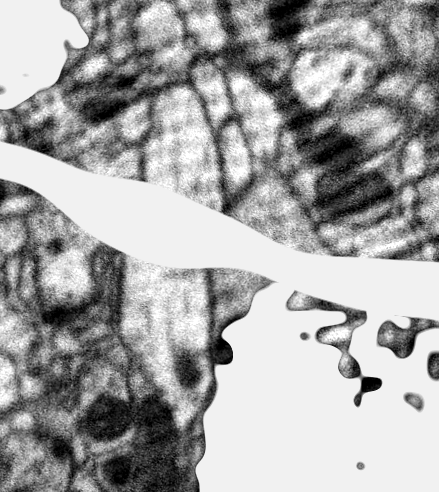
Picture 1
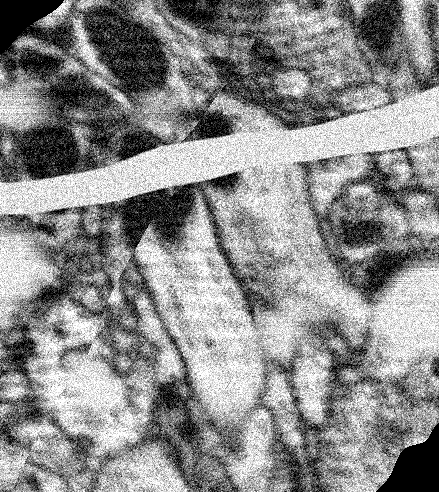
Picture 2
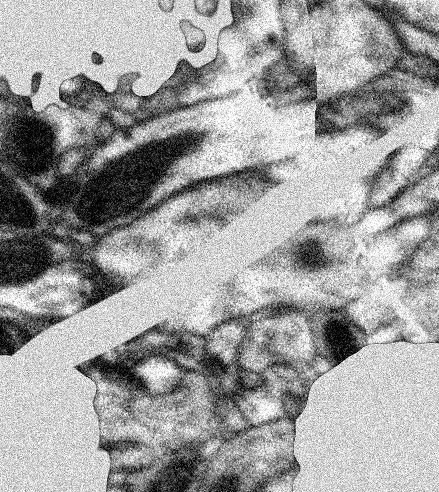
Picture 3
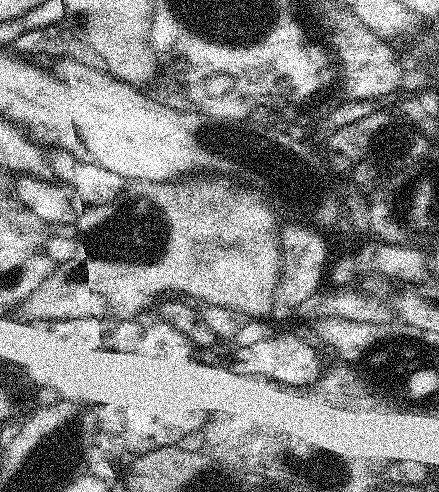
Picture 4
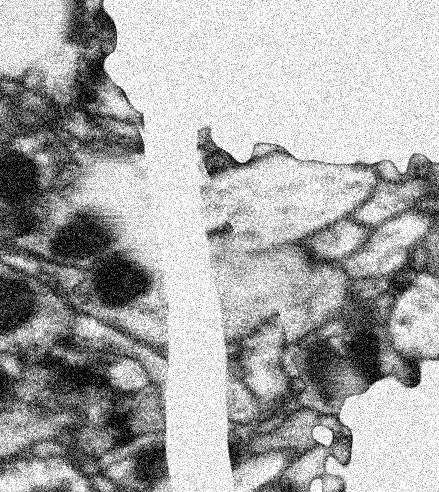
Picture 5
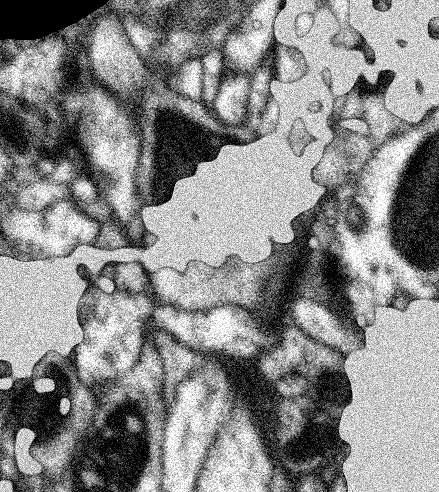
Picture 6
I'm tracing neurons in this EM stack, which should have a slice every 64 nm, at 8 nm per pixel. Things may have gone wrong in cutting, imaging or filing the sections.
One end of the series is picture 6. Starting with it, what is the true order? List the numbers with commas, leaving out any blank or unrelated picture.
6, 4, 3, 2, 5, 1

